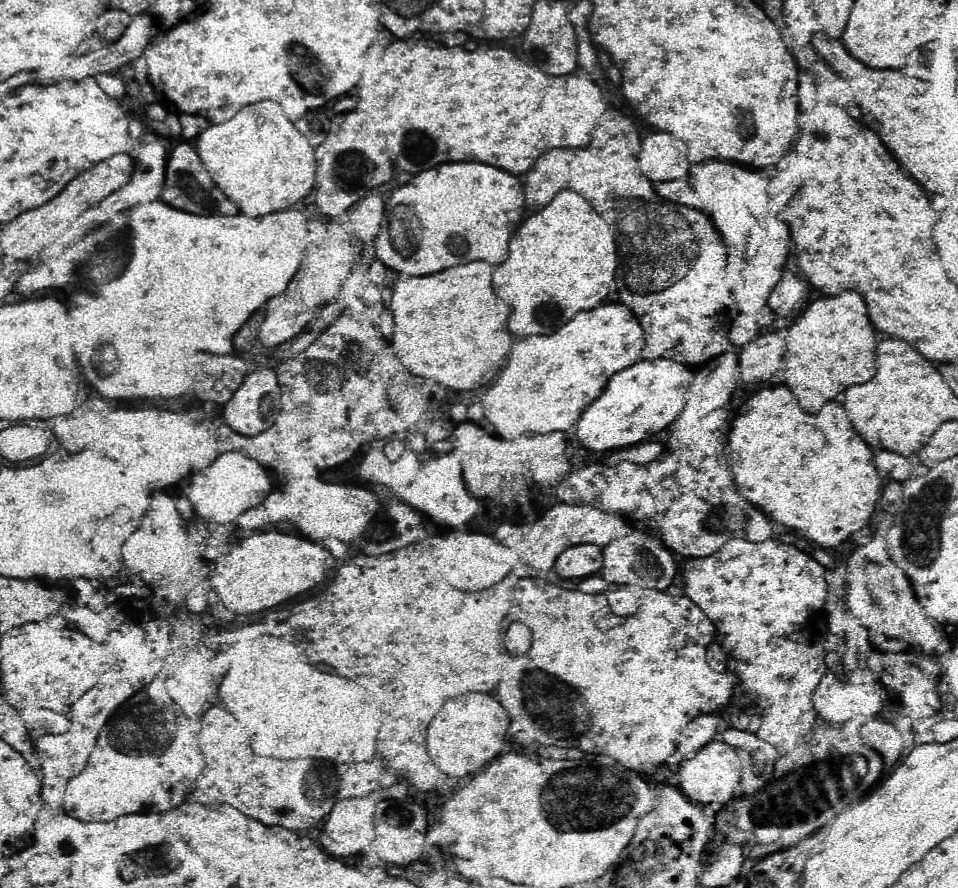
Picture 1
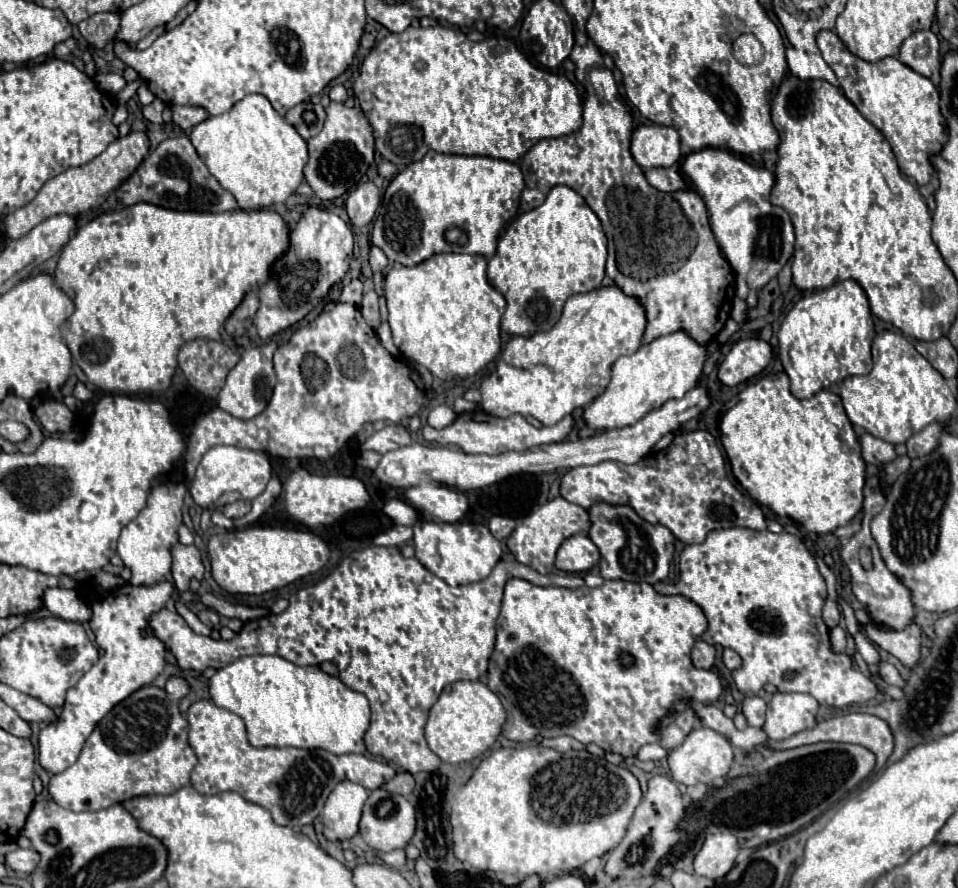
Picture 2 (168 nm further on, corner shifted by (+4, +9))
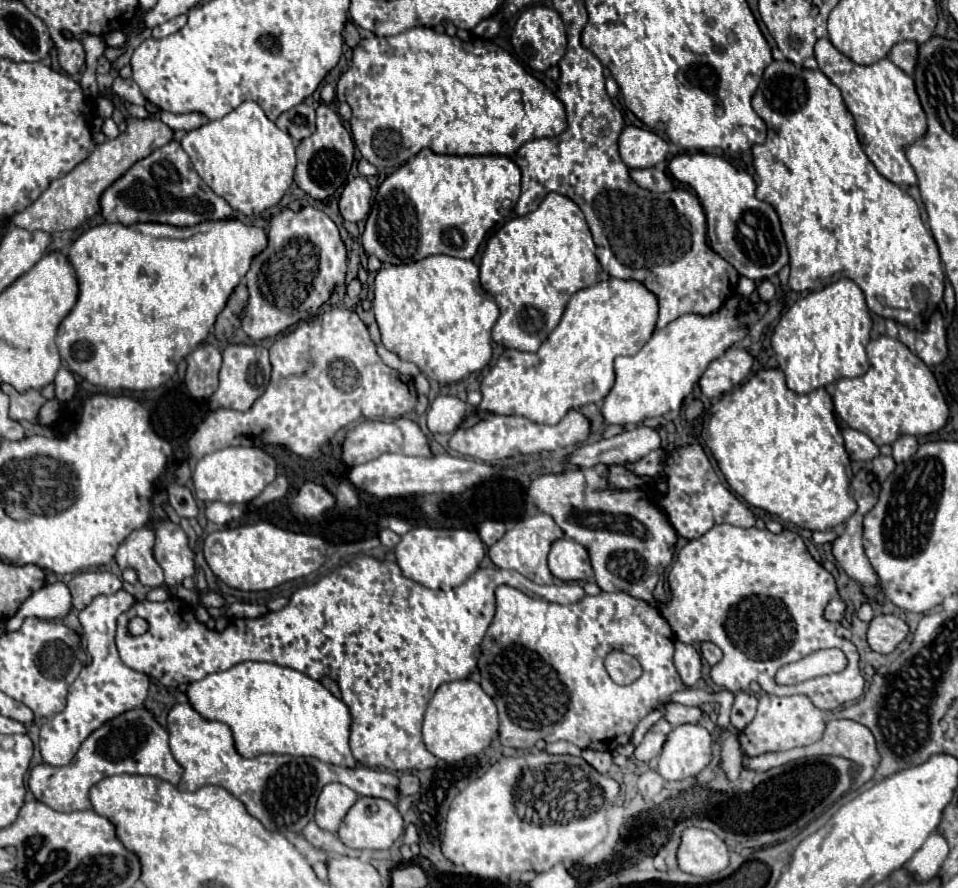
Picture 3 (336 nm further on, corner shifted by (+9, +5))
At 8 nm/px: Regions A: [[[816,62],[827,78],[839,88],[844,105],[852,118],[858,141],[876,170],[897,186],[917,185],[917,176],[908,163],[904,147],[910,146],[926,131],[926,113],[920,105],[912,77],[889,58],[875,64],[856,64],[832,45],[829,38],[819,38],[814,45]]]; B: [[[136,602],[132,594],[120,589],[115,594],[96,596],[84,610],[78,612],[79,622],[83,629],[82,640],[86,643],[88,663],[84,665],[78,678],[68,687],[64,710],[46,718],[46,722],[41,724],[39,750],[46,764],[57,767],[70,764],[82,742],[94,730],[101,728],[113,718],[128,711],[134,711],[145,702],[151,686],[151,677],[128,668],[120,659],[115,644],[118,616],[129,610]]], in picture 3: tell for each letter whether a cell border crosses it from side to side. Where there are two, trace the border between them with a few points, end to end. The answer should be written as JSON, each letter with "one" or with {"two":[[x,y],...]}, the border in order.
{"A":"one","B":"one"}

